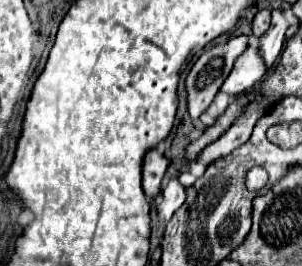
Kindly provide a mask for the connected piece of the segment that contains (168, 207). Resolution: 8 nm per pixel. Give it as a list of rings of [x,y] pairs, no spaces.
[[[177,176],[169,178],[163,192],[161,192],[161,202],[157,206],[157,212],[165,218],[171,220],[171,216],[175,214],[175,210],[185,202],[185,188],[179,184]]]

